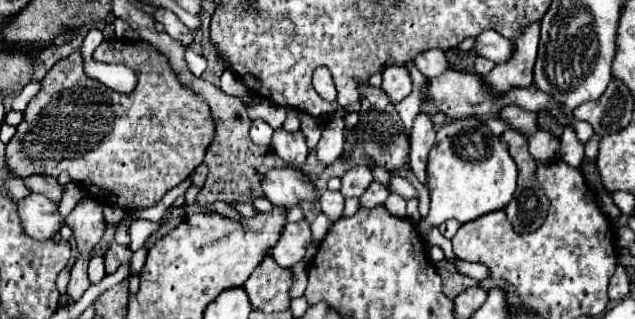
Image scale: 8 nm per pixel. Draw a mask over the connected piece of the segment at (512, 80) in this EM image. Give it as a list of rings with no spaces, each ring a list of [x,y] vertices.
[[[529,25],[523,35],[513,39],[515,57],[505,65],[495,65],[491,73],[485,75],[485,83],[503,93],[507,87],[531,87],[533,85],[533,67],[539,45],[539,25]]]

